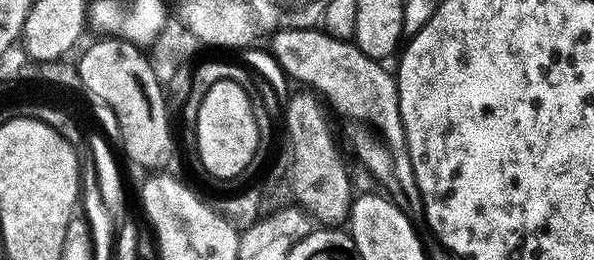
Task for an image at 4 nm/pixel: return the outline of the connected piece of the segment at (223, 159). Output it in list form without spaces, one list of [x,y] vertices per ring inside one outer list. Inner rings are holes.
[[[236,81],[213,83],[201,99],[197,119],[193,126],[195,145],[199,148],[199,161],[211,177],[227,181],[230,177],[242,178],[258,149],[258,125],[253,115],[251,93]]]

